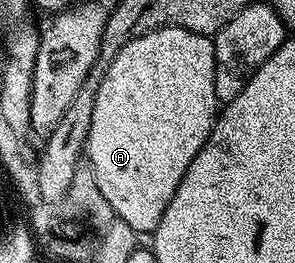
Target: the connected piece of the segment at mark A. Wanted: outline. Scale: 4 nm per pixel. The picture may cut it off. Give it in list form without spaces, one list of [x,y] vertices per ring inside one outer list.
[[[173,25],[144,33],[118,51],[118,59],[114,59],[98,89],[86,144],[86,161],[94,171],[98,191],[102,191],[106,203],[110,203],[113,214],[137,234],[148,235],[156,230],[194,155],[202,151],[216,125],[218,98],[214,91],[216,60],[212,43],[212,37]]]

